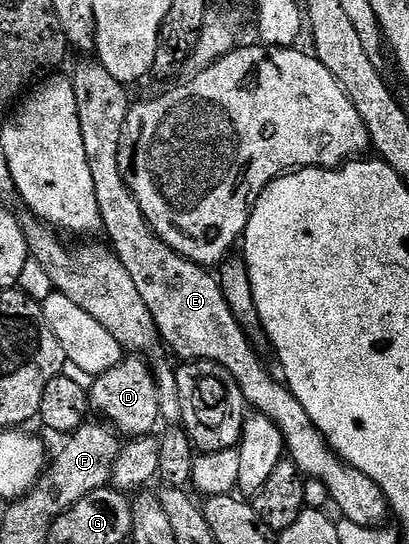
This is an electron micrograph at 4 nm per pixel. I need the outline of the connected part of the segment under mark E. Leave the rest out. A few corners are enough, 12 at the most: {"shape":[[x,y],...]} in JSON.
{"shape":[[100,62],[71,79],[104,235],[158,337],[217,364],[355,526],[386,523],[249,346],[204,267],[163,243],[121,177],[131,99]]}

